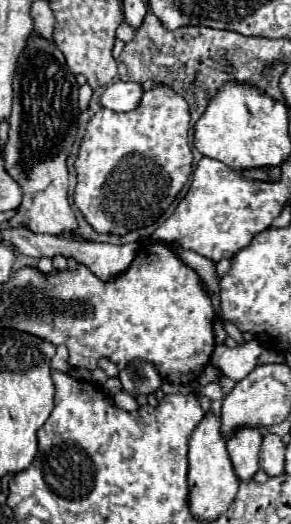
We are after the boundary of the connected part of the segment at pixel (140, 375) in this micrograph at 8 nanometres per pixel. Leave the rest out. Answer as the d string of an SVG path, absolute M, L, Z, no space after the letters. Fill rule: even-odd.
M132 361L126 369L120 371L120 383L126 393L136 397L136 395L150 395L158 391L164 381L152 363Z

